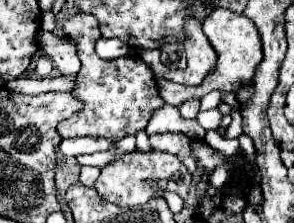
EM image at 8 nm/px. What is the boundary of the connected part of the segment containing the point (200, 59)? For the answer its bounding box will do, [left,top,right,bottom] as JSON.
[166,17,215,85]

